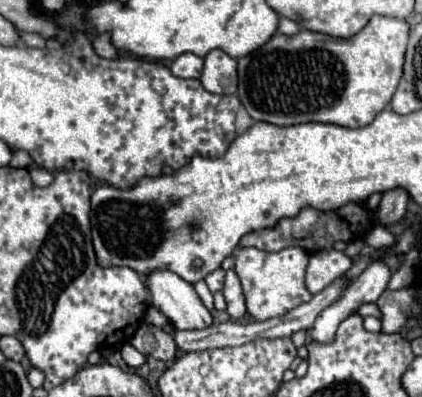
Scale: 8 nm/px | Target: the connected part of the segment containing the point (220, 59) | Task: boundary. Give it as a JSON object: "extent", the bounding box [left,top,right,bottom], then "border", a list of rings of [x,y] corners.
{"extent":[201,49,237,95],"border":[[[215,49],[205,57],[201,83],[207,91],[231,95],[237,91],[237,61],[227,53]]]}

